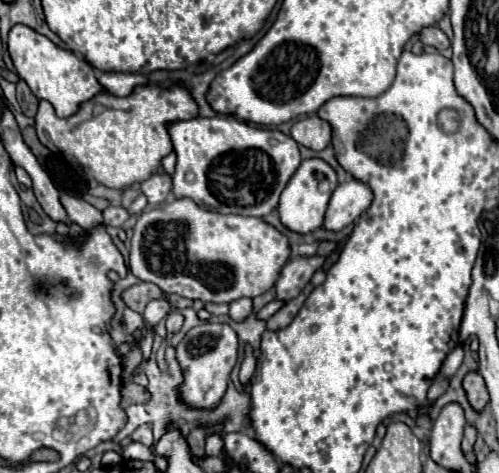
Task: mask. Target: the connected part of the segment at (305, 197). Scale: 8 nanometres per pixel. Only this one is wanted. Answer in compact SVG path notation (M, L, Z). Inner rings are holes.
M304 159L300 163L300 167L296 169L296 173L292 175L292 179L288 181L288 185L284 187L282 195L280 195L280 203L278 203L278 217L280 223L300 235L308 235L316 229L322 227L324 221L324 213L326 213L326 205L330 201L332 191L336 189L338 179L334 169L322 161L322 159Z

